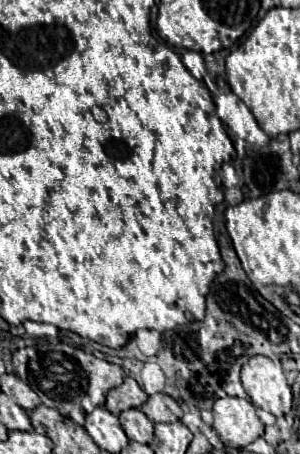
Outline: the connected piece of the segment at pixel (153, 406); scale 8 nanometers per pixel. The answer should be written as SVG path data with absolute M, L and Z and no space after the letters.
M155 393L151 395L143 405L141 411L153 421L153 423L173 423L179 421L183 416L183 411L176 400L165 393Z

